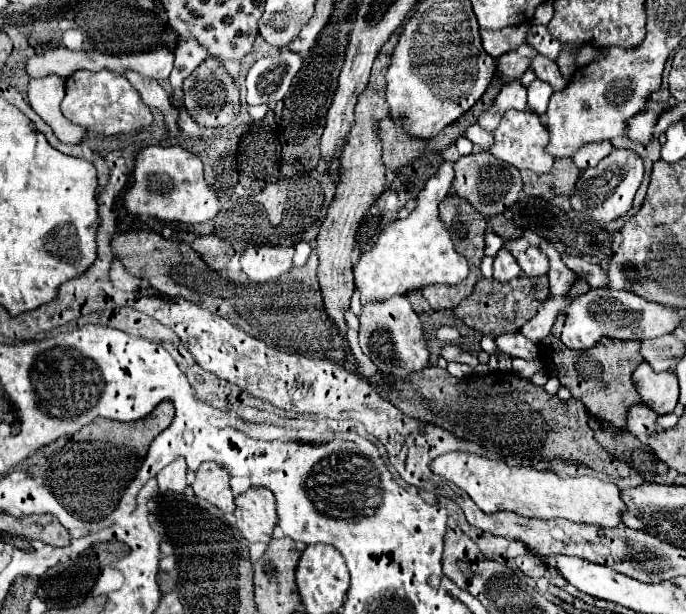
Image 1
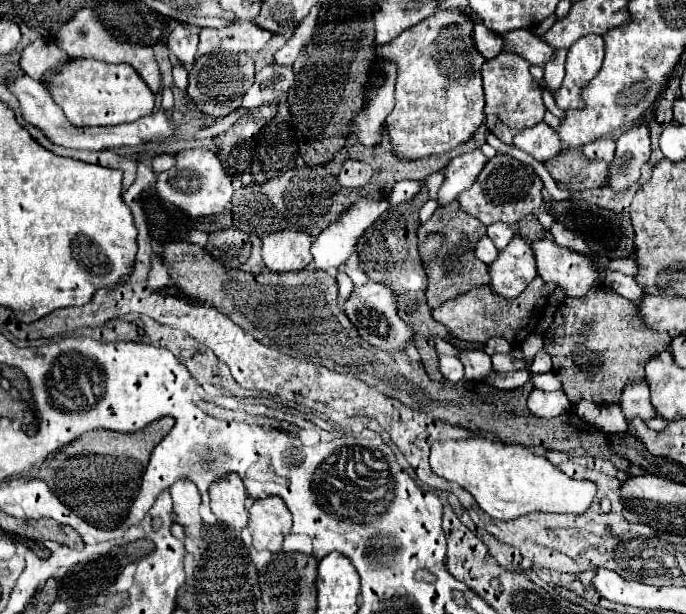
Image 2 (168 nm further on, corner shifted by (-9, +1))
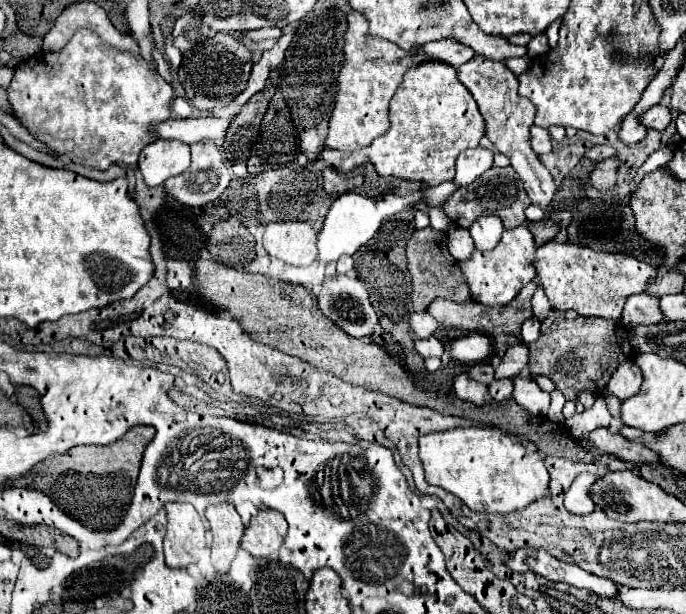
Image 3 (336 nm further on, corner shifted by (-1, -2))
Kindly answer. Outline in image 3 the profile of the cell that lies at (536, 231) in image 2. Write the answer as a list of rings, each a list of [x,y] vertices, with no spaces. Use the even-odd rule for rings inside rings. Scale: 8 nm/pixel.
[[[542,219],[542,221],[536,221],[536,223],[528,223],[528,229],[530,229],[530,233],[534,235],[536,245],[542,245],[542,243],[554,239],[554,237],[558,235],[558,233],[556,233],[556,231],[558,231],[556,227],[558,227],[558,225],[552,223],[552,221],[548,221],[548,219]]]

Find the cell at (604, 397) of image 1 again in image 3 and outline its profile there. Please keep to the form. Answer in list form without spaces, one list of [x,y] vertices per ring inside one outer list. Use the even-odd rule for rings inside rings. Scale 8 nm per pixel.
[[[552,309],[542,321],[540,337],[530,347],[530,373],[546,375],[554,381],[556,389],[568,399],[576,401],[578,393],[592,391],[602,395],[610,375],[618,369],[618,363],[632,361],[634,349],[630,347],[628,329],[620,321],[602,317],[582,317],[574,311]]]

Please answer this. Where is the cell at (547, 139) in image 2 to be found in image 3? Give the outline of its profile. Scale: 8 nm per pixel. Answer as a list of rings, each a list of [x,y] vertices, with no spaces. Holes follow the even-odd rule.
[[[532,125],[530,127],[530,145],[536,151],[536,155],[544,155],[552,151],[552,143],[550,143],[550,135],[546,129]]]

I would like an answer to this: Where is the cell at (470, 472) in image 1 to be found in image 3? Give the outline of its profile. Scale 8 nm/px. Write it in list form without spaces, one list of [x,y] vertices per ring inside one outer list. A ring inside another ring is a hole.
[[[456,427],[450,431],[428,433],[420,437],[420,459],[426,471],[426,481],[454,493],[472,511],[510,515],[528,507],[530,503],[550,497],[550,473],[538,453],[528,455],[520,443],[514,443],[504,431],[496,427]]]

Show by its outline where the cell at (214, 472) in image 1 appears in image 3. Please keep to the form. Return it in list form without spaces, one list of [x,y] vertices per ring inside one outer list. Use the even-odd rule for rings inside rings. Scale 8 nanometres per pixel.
[[[218,503],[210,505],[206,509],[206,519],[210,523],[210,531],[214,537],[212,545],[212,563],[216,567],[216,551],[220,551],[220,573],[226,573],[230,569],[230,563],[240,547],[240,539],[244,535],[244,523],[238,515],[238,511],[230,503]]]

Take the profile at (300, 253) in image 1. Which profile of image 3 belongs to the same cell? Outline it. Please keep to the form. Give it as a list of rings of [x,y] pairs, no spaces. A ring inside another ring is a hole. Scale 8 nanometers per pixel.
[[[422,189],[407,194],[407,195],[394,195],[394,193],[388,193],[388,197],[380,197],[380,199],[370,199],[370,197],[364,197],[360,193],[344,193],[340,195],[326,219],[324,219],[324,225],[318,233],[318,241],[316,241],[316,247],[318,247],[318,261],[324,261],[326,265],[328,263],[336,263],[342,255],[354,255],[370,237],[376,235],[376,231],[380,229],[382,221],[402,209],[406,209],[408,205],[416,203],[422,197]]]

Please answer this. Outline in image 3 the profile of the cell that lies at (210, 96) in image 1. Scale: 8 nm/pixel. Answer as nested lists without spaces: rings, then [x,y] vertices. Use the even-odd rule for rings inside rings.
[[[216,33],[212,39],[196,45],[184,53],[182,65],[178,69],[178,79],[184,85],[186,97],[200,111],[212,111],[216,107],[226,107],[244,89],[252,69],[252,55],[236,37],[230,33]]]

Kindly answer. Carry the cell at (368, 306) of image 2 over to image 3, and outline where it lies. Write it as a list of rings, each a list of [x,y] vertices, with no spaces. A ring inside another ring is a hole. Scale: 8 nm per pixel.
[[[346,275],[324,279],[324,287],[318,295],[318,309],[356,339],[372,337],[378,325],[378,315],[374,313],[368,291],[358,279]]]

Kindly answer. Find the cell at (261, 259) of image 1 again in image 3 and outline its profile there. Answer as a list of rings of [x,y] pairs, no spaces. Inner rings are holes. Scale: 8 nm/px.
[[[302,221],[268,223],[264,249],[268,255],[288,265],[306,267],[316,259],[316,231]]]

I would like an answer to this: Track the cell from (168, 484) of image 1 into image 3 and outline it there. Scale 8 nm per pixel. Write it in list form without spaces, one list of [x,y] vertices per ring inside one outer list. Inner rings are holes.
[[[166,503],[168,531],[164,537],[164,555],[170,567],[186,567],[196,563],[206,545],[206,527],[198,519],[198,511],[190,503]]]

